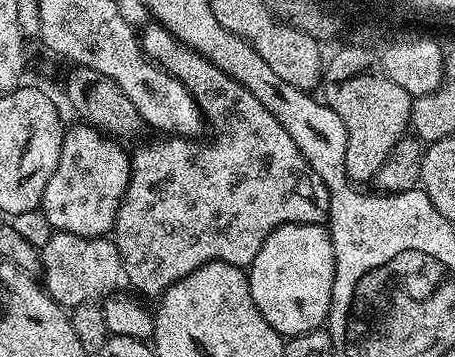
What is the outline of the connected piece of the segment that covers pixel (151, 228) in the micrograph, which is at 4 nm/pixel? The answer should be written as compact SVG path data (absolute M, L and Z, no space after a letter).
M148 22L144 32L142 28L142 31L139 33L138 39L141 48L144 50L145 57L151 63L169 72L174 79L181 80L192 96L200 103L201 109L224 108L224 124L217 126L216 137L213 140L208 140L209 138L175 136L172 134L167 138L156 138L160 140L154 141L153 144L144 144L136 153L134 151L131 153L132 177L128 183L126 194L120 203L120 208L116 211L114 243L120 255L123 279L125 281L129 280L137 288L135 291L141 297L159 297L171 284L186 278L186 274L190 274L202 267L203 264L209 264L215 260L232 264L235 268L247 269L254 262L262 242L266 242L266 238L275 228L281 228L284 224L324 224L327 221L328 187L324 185L322 178L318 178L318 174L314 174L310 162L306 162L306 158L302 158L298 146L294 146L294 138L290 138L290 134L286 134L286 129L282 127L282 122L278 122L278 118L274 118L274 114L270 114L270 110L266 110L266 106L262 106L262 102L258 102L258 98L254 98L254 94L244 84L238 83L234 77L228 76L227 73L212 64L202 54L198 54L192 48L187 48L177 36L170 34L170 30L166 30L160 24Z

